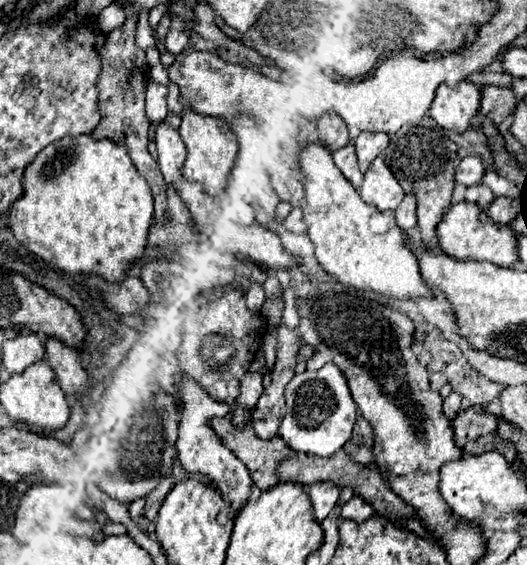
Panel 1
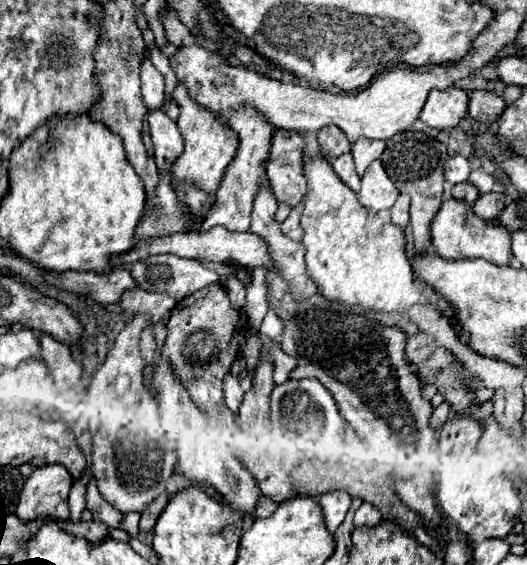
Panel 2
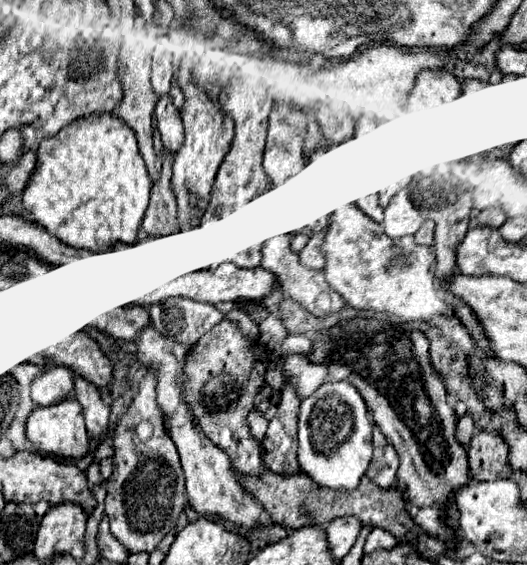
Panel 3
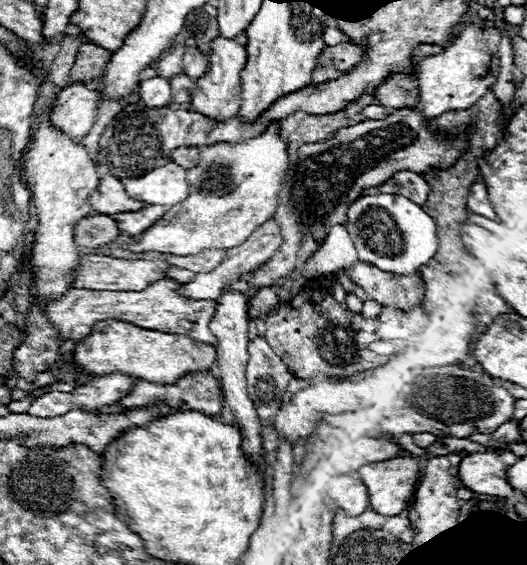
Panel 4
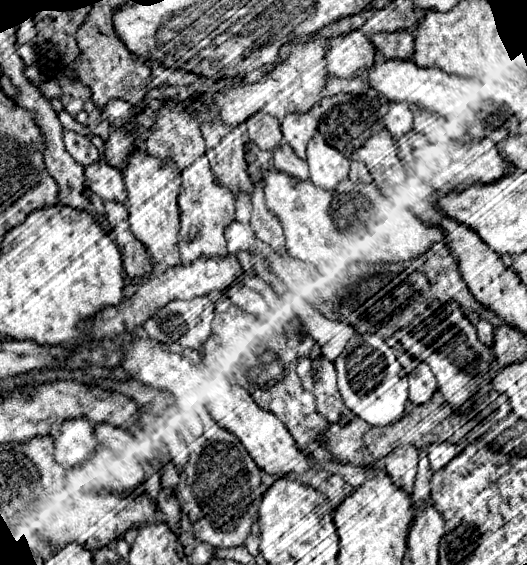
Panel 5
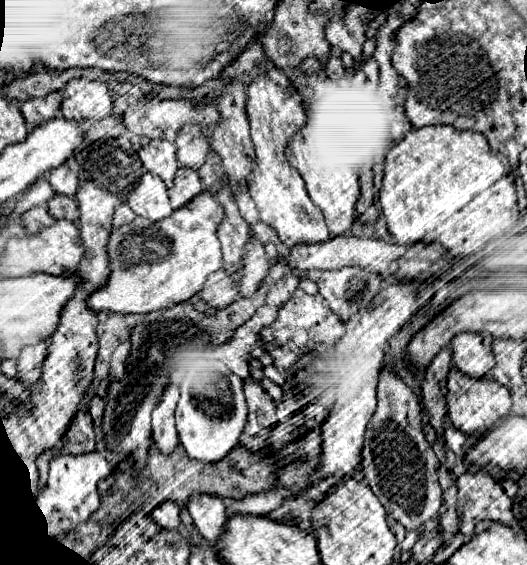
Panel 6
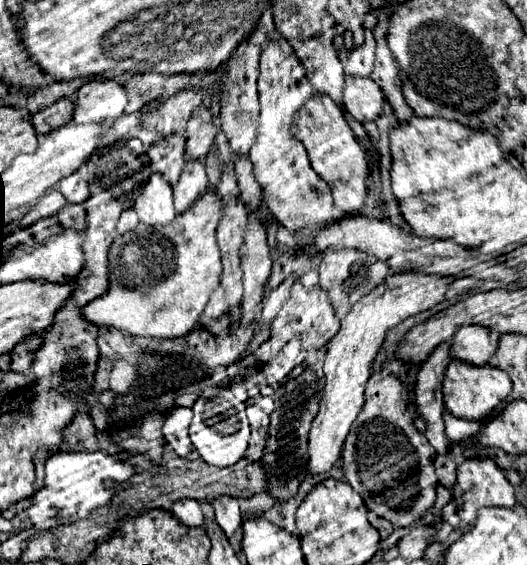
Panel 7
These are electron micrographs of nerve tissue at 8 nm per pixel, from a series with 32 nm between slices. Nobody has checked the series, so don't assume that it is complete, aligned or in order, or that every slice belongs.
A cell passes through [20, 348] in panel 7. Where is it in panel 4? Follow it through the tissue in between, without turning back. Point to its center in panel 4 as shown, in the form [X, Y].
[345, 55]

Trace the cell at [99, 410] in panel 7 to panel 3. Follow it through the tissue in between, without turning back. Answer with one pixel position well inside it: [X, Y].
[464, 431]

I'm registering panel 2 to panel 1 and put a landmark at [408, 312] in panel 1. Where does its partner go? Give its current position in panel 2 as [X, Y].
[399, 322]

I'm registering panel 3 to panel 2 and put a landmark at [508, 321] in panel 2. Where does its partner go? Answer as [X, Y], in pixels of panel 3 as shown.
[525, 329]

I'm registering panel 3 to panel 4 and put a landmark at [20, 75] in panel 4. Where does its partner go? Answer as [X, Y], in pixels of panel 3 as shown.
[466, 31]

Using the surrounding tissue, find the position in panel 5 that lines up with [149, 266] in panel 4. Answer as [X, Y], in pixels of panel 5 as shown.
[245, 185]

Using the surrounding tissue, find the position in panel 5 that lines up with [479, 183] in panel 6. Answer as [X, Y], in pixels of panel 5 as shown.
[22, 279]

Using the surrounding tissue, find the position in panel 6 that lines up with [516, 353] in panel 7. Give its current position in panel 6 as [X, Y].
[511, 365]

